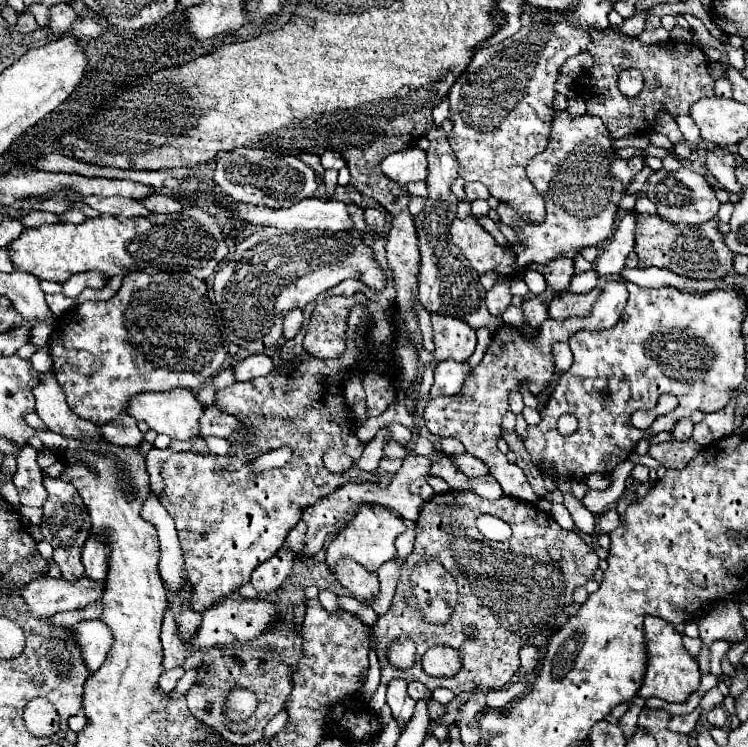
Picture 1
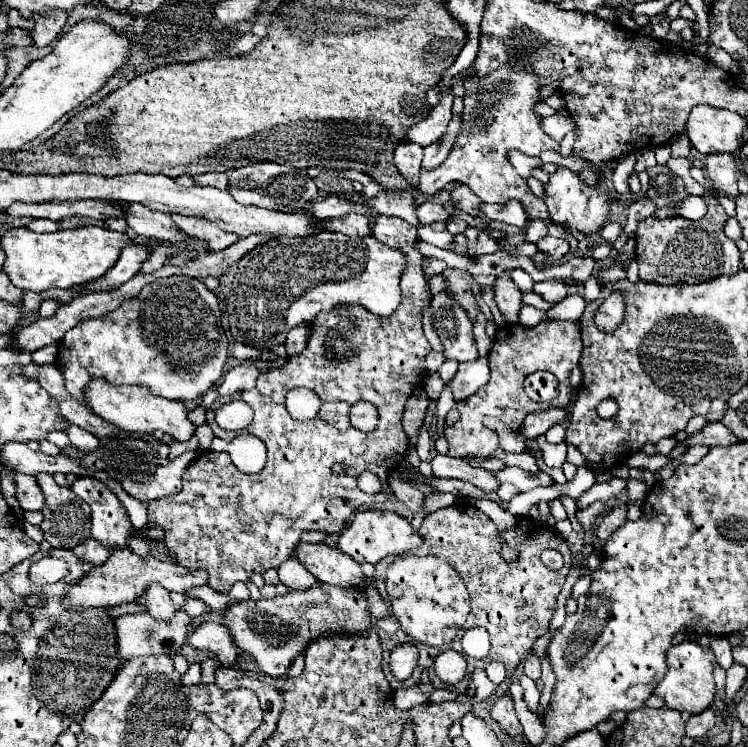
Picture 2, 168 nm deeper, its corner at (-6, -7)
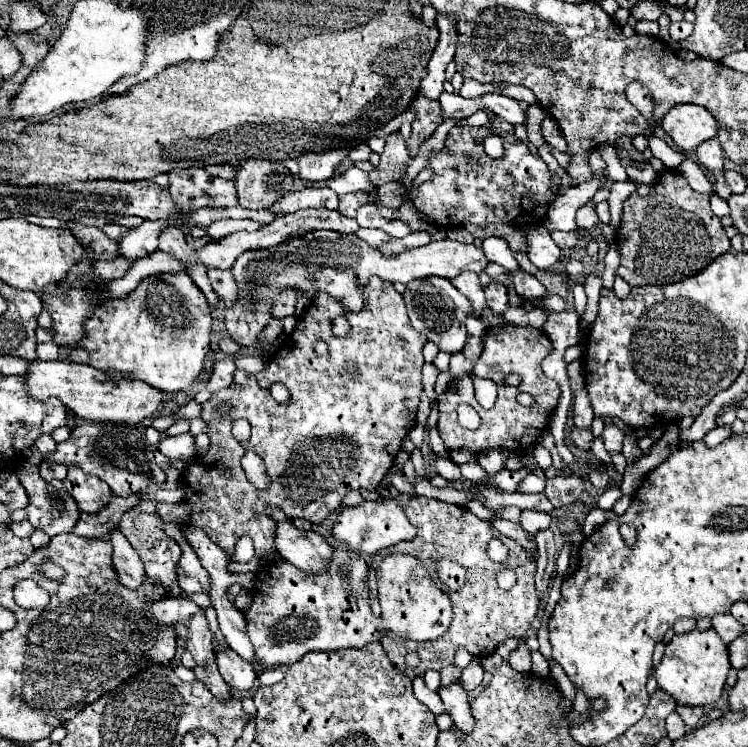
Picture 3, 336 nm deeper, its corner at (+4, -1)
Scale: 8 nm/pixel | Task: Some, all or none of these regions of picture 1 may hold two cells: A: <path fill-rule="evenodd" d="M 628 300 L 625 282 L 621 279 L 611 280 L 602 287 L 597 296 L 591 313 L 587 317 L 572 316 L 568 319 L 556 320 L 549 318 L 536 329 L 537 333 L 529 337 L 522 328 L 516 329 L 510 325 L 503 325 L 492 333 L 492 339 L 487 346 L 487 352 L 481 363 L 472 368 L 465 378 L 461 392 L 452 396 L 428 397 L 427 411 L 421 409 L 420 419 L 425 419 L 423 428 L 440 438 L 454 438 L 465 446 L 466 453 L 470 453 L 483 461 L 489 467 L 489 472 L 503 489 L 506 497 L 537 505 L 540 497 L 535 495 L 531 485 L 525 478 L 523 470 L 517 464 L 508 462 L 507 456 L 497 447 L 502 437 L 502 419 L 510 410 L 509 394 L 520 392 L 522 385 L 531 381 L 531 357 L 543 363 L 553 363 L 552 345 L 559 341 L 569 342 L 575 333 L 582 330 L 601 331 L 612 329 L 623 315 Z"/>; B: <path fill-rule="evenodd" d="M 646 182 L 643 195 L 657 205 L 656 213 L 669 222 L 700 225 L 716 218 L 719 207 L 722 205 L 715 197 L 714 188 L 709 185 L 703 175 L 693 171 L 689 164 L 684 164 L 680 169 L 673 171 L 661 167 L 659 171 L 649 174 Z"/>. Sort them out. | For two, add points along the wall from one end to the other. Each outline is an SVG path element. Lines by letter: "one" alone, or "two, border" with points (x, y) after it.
A: one
B: one

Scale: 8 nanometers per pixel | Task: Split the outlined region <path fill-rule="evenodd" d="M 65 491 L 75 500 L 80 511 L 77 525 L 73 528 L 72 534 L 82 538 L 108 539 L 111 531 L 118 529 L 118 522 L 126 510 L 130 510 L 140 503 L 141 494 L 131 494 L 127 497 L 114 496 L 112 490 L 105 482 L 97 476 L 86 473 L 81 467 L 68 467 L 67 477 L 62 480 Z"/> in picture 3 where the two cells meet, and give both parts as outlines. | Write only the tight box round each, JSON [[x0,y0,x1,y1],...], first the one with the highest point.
[[62,466,114,514],[72,494,141,539]]

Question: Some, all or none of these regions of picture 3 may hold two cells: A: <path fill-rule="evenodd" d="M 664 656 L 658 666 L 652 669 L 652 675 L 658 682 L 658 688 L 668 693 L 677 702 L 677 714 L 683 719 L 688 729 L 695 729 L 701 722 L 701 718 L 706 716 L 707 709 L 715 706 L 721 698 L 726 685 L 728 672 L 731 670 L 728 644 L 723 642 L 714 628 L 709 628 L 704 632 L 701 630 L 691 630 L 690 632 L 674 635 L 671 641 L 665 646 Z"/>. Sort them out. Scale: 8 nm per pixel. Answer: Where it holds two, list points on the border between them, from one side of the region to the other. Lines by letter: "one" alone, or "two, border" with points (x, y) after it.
A: two, border (678, 705), (680, 703), (694, 706), (702, 705), (707, 708)

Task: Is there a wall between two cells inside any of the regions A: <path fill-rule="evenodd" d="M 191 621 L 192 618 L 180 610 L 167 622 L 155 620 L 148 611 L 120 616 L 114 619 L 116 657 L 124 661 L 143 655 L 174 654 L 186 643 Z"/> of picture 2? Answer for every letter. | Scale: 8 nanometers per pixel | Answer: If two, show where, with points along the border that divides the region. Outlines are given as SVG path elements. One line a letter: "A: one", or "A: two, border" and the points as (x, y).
A: one

